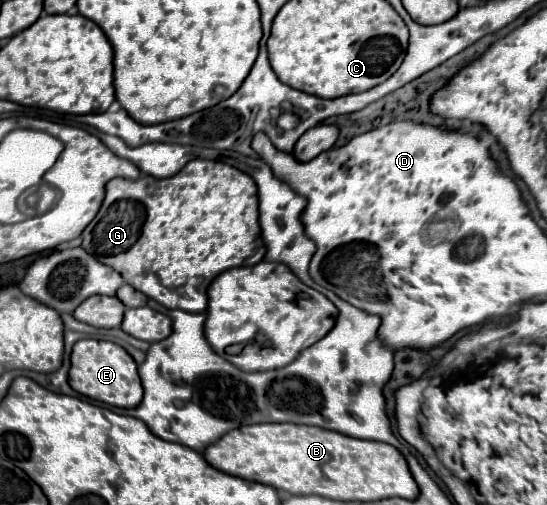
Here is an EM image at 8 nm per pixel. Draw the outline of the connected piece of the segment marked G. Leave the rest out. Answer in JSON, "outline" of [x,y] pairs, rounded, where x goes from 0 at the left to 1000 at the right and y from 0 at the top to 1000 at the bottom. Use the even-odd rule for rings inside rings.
{"outline":[[[351,315],[333,339],[307,354],[256,350],[249,358],[212,350],[194,366],[194,394],[176,434],[154,453],[150,489],[183,521],[212,533],[230,560],[307,612],[373,620],[380,608],[380,564],[410,537],[468,525],[486,489],[472,446],[472,374],[457,347],[402,319]]]}

